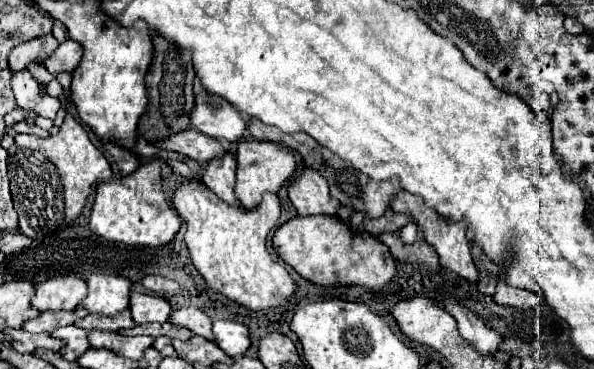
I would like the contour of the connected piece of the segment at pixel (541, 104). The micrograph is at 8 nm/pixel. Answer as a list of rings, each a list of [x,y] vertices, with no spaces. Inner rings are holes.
[[[534,92],[528,104],[534,112],[548,112],[550,110],[550,98],[546,92]]]

